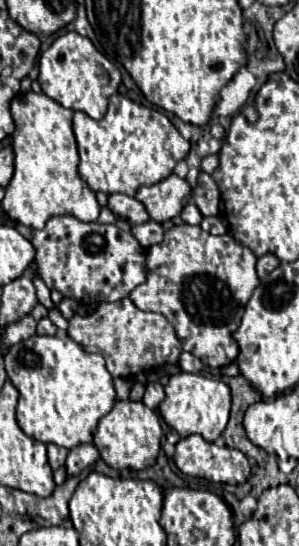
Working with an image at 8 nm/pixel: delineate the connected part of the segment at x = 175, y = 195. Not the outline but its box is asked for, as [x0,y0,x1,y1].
[136,174,192,222]

